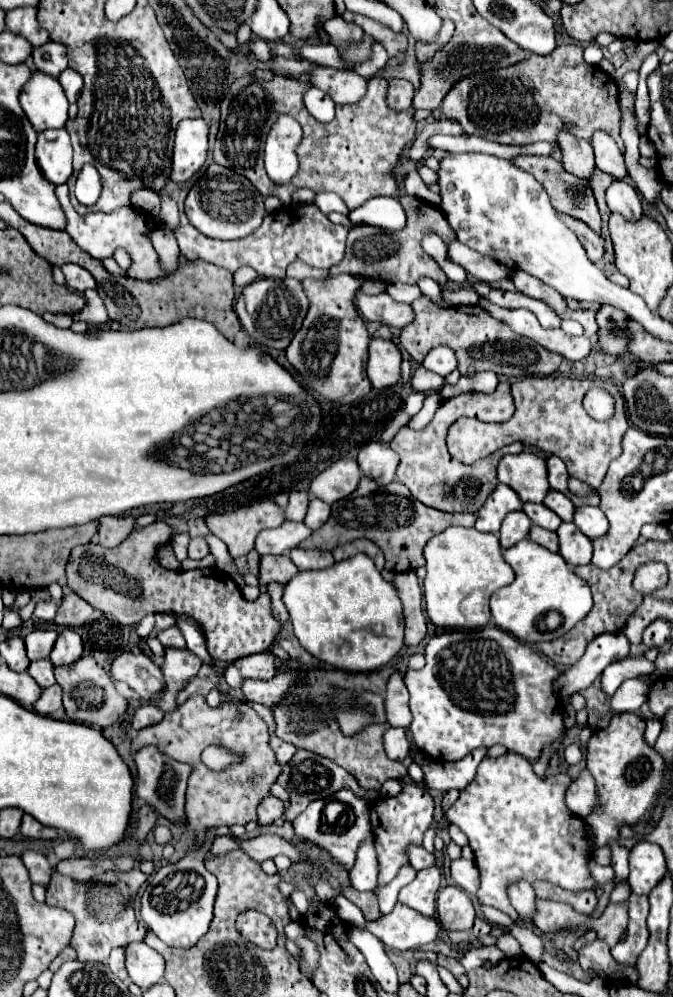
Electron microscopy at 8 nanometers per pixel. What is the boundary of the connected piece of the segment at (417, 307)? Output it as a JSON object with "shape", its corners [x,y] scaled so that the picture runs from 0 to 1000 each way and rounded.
{"shape":[[[627,297],[612,303],[612,309],[618,315],[618,323],[612,323],[612,327],[603,327],[597,331],[594,345],[606,351],[606,355],[618,363],[627,363],[633,355],[648,347],[669,347],[678,353],[681,371],[686,377],[704,377],[707,373],[716,371],[728,371],[737,373],[740,377],[758,377],[758,379],[814,377],[823,375],[832,367],[835,361],[832,355],[770,337],[767,333],[758,331],[755,325],[731,319],[713,307],[654,309],[642,305],[633,297]]]}

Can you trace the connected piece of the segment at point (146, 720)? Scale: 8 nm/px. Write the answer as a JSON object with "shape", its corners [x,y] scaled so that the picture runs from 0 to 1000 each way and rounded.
{"shape":[[[214,706],[202,712],[199,722],[196,722],[196,730],[202,730],[202,732],[220,730],[220,728],[229,728],[232,724],[238,724],[241,720],[244,720],[244,716],[229,706]]]}

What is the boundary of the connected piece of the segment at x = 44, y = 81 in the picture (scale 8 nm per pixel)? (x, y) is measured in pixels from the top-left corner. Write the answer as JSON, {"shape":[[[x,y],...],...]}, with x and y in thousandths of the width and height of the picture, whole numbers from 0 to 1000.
{"shape":[[[51,70],[48,78],[33,88],[30,104],[53,132],[92,128],[101,120],[101,100],[86,78],[59,70]]]}

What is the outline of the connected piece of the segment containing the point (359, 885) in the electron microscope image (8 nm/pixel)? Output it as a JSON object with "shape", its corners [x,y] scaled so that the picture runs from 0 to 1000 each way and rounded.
{"shape":[[[547,839],[529,857],[529,865],[520,873],[520,887],[529,893],[556,893],[562,887],[562,859],[556,839]]]}

